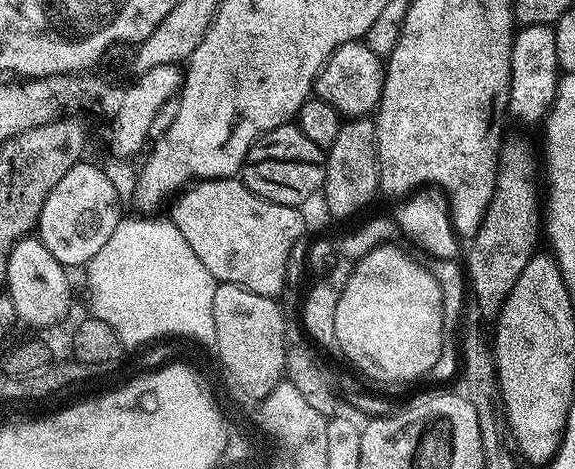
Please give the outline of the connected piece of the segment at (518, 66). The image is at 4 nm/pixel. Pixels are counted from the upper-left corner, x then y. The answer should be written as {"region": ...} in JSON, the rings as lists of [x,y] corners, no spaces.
{"region":[[[553,25],[523,26],[513,35],[510,78],[512,89],[508,91],[508,112],[522,120],[543,121],[556,97],[558,83],[556,29]]]}

